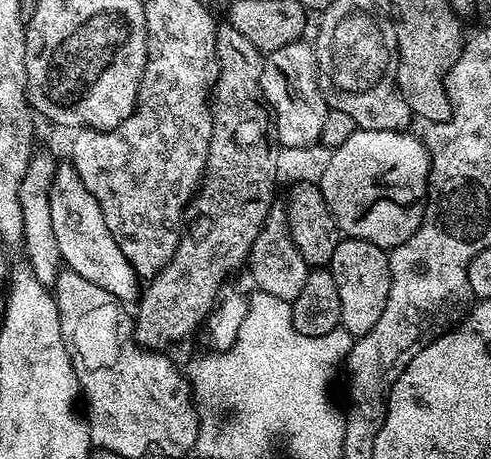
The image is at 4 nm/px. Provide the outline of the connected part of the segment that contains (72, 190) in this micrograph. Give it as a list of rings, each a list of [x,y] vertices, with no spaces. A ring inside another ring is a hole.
[[[70,162],[60,163],[55,169],[50,182],[49,210],[62,263],[70,271],[113,294],[123,303],[134,303],[141,294],[141,278],[125,254],[122,254],[113,234],[109,233],[100,203],[86,189],[81,174],[77,174],[75,165]]]

